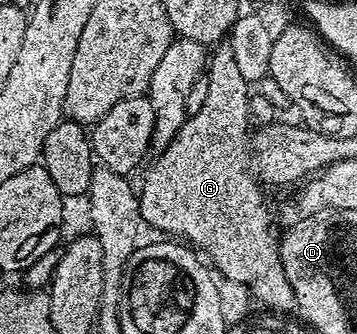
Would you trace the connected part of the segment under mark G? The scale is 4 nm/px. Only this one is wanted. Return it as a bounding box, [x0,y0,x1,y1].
[137,44,294,310]

